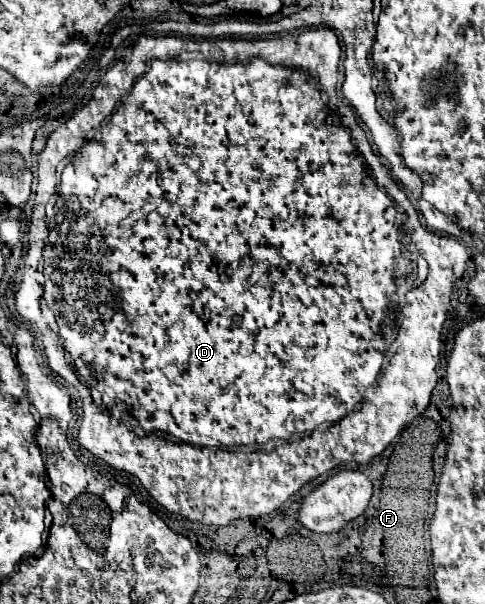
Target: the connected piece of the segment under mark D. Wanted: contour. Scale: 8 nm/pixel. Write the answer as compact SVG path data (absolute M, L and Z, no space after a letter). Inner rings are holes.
M131 25L126 27L127 31L130 31L130 34L128 38L117 47L114 61L109 68L111 67L110 69L112 69L112 65L114 65L118 57L120 59L122 55L126 55L126 53L128 53L128 49L140 41L140 37L146 37L146 61L144 61L144 65L126 65L126 77L124 77L124 73L112 73L112 81L108 79L108 81L106 81L106 85L100 85L99 83L91 100L86 103L86 105L76 109L72 117L66 121L66 123L62 123L56 131L52 131L52 133L50 133L46 147L44 147L44 149L42 149L42 153L38 155L38 179L40 179L40 181L38 181L38 187L36 187L34 213L32 211L31 214L31 224L28 232L29 249L24 259L25 267L22 283L20 283L20 289L16 291L16 311L18 311L20 317L32 323L32 336L34 338L33 345L36 351L36 359L40 365L40 369L42 369L43 373L52 381L52 383L61 389L61 377L57 375L60 375L64 369L70 369L70 363L68 363L66 353L64 353L64 349L66 349L66 351L70 353L70 357L72 357L72 365L74 365L76 375L78 375L78 377L80 377L80 379L82 379L82 381L84 381L84 383L93 390L93 392L91 392L92 397L90 397L90 389L88 389L84 383L78 383L78 387L80 387L80 397L82 397L82 403L84 403L84 405L82 405L82 409L84 409L84 419L82 419L82 425L80 425L80 431L78 431L78 443L80 443L84 449L88 449L94 457L98 457L98 459L102 459L104 463L108 463L112 469L126 471L126 473L130 473L130 475L138 477L138 479L140 479L140 483L144 485L144 489L148 491L148 495L150 495L152 499L156 499L156 501L158 501L164 509L168 509L170 513L180 513L180 515L182 515L182 517L186 517L188 521L192 521L192 523L200 523L200 525L206 525L206 527L228 527L230 523L234 523L234 521L238 521L238 519L256 519L256 517L260 517L260 515L268 515L268 513L272 513L272 511L274 511L274 509L278 509L278 507L280 507L280 505L282 505L288 497L292 497L296 491L300 491L300 489L302 489L308 481L312 481L312 479L316 479L316 477L320 477L320 475L324 475L324 473L330 473L330 471L340 469L340 467L348 467L348 465L352 465L352 463L356 463L356 465L366 465L366 463L370 463L370 461L372 461L372 457L380 455L386 447L395 441L397 436L400 434L400 431L407 427L412 419L416 419L418 415L422 415L422 413L426 411L426 407L430 405L432 389L436 387L436 381L438 381L438 377L436 377L436 365L438 365L438 361L440 361L440 331L442 331L442 323L444 323L446 313L448 313L448 309L450 309L450 295L452 295L452 289L454 289L454 281L456 281L456 279L464 273L464 267L466 267L466 261L468 261L468 253L466 253L466 247L464 247L458 239L454 239L454 237L446 237L446 235L436 235L436 233L432 233L432 231L428 231L428 229L424 229L424 227L420 225L418 215L416 215L416 209L414 209L414 207L412 207L412 203L408 201L406 193L404 193L404 191L402 191L402 189L394 183L395 181L392 181L392 179L388 177L386 167L384 167L384 165L380 163L380 159L372 153L370 143L368 143L368 139L366 139L366 133L362 131L362 127L360 127L360 125L358 125L358 121L356 121L354 109L352 109L350 105L342 103L342 101L336 97L334 87L336 87L336 81L338 81L340 45L338 45L338 37L336 37L336 33L334 33L332 29L313 29L297 33L279 33L272 34L270 38L260 37L249 40L230 37L223 38L223 61L238 61L238 63L210 63L210 61L200 61L200 59L194 59L194 61L180 61L177 57L179 55L175 50L177 49L177 42L180 40L178 36L167 35L154 37L142 34L138 37L138 39L132 42ZM312 75L318 79L318 83L320 83L320 87L322 87L322 91L324 91L324 93L328 93L328 97L330 97L330 105L332 105L332 109L336 109L336 111L340 113L342 123L338 121L338 113L334 113L334 111L332 111L332 109L330 109L330 107L322 101L322 95L320 95L318 83L314 81L314 77L312 77ZM350 135L354 137L354 141L356 141L356 145L358 145L358 151L364 155L364 159L366 159L366 163L368 163L368 167L370 167L370 173L376 177L378 185L382 185L382 189L386 189L386 191L390 193L390 197L394 197L394 201L398 201L398 205L402 205L402 207L406 209L406 213L408 213L408 217L410 217L410 219L408 219L408 221L410 221L410 223L408 223L408 229L410 229L410 233L412 233L412 241L416 241L416 245L410 245L410 235L406 233L406 215L404 215L404 209L402 209L402 207L398 207L392 199L388 199L388 195L380 191L380 187L376 185L376 181L374 181L372 177L368 177L368 173L366 173L366 169L364 169L364 161L362 161L360 153L356 151L356 147L354 147L354 143L352 143L352 137L350 137ZM68 155L74 155L74 159L70 162L65 162L66 165L62 170L60 182L58 182L56 176L58 163L62 163L60 161L64 161ZM416 247L418 247L420 255L422 255L422 257L428 261L428 265L430 265L430 273L428 273L426 281L418 287L418 291L420 291L422 299L416 299L416 301L414 301L414 299L408 299L408 305L404 307L404 321L402 321L402 325L400 325L398 337L394 339L394 343L392 343L392 335L384 341L382 327L384 327L384 321L386 321L386 311L388 311L388 309L394 309L394 307L398 309L398 303L396 303L396 299L394 299L394 297L405 297L410 289L414 287L414 281L416 281L416 277L418 277L418 275L416 275L416 257L418 257ZM43 267L46 269L46 277L44 277L46 281L44 281L44 288L42 283L39 283L36 278L36 275L38 275L39 271L43 270ZM384 351L388 351L388 353L386 353L386 365L384 365L384 371L382 371L382 375L380 375L382 361L384 361ZM38 354L46 354L46 357L48 357L48 364L39 359L39 357L37 357Z

